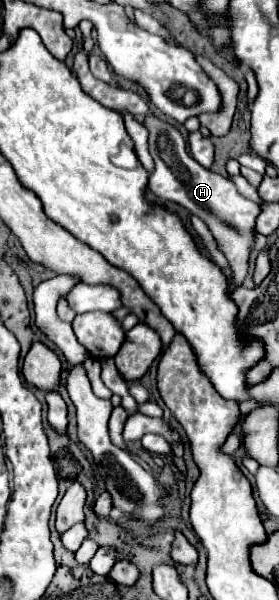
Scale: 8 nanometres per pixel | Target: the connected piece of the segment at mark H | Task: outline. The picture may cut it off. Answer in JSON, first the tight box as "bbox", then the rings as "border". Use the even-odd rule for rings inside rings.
{"bbox":[143,114,261,284],"border":[[[147,114],[143,124],[149,132],[149,152],[155,160],[155,170],[149,176],[149,190],[161,200],[187,208],[207,224],[219,250],[231,264],[233,284],[241,284],[249,270],[249,254],[255,244],[255,220],[261,214],[261,206],[243,198],[229,178],[223,178],[195,162],[187,150],[185,136],[173,124],[159,120],[153,114]]]}

